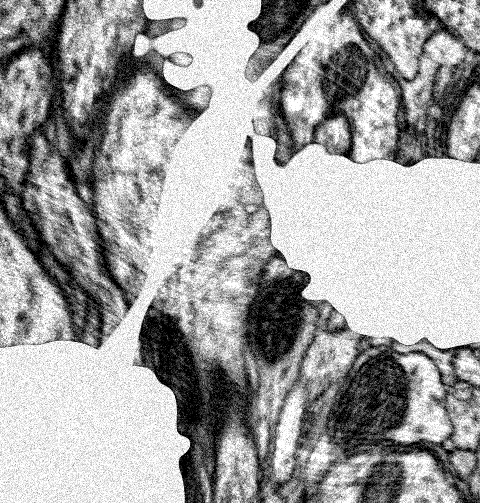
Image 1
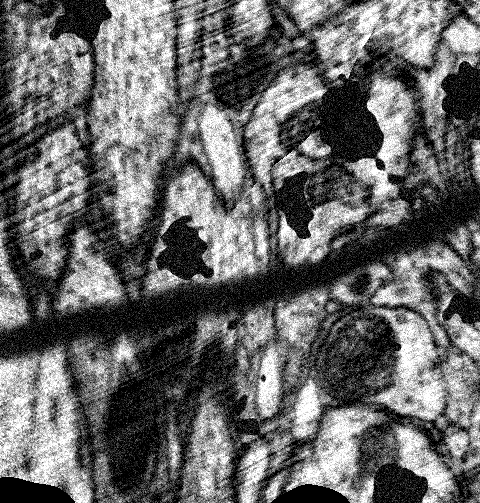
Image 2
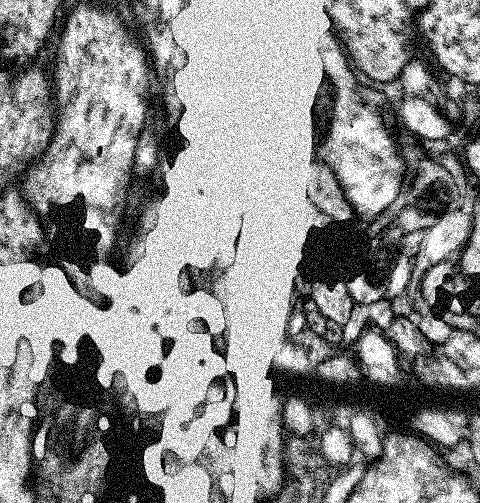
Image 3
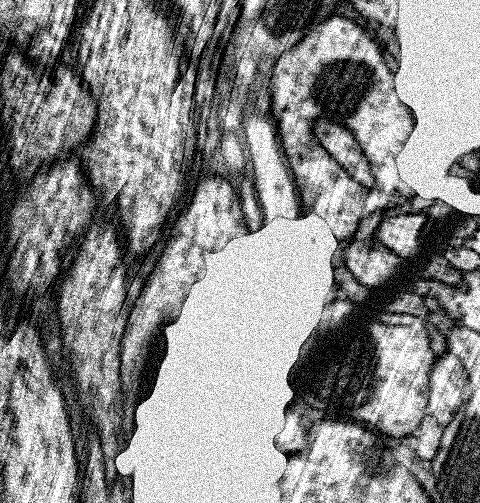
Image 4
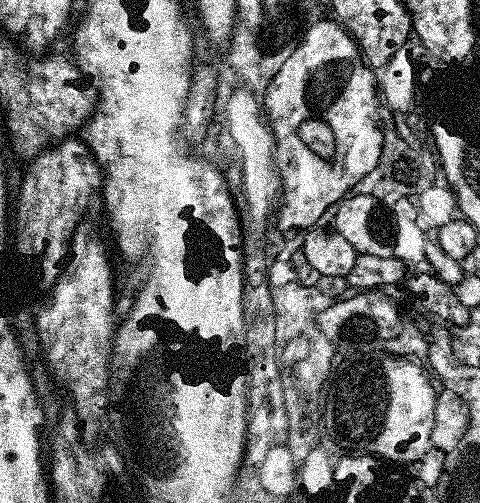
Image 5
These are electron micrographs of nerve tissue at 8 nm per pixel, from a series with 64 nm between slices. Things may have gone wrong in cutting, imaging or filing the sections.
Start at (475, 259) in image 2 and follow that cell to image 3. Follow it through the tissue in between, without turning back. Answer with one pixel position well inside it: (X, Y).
(433, 328)

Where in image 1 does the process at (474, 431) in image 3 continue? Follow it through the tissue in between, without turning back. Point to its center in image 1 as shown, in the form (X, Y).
(464, 461)

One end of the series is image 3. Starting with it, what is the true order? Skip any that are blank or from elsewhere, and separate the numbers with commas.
3, 4, 5, 2, 1

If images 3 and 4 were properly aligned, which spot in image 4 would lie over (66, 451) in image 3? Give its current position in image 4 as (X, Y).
(100, 500)

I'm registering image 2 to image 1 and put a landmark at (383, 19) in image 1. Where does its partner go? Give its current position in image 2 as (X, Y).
(392, 16)

